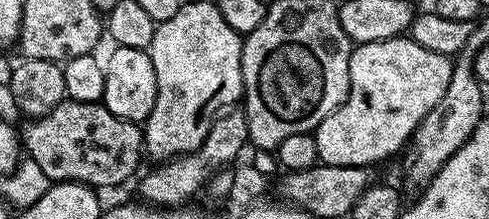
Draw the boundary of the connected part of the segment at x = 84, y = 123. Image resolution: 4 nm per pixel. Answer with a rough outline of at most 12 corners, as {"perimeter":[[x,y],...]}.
{"perimeter":[[65,99],[22,129],[49,182],[120,185],[144,134]]}

